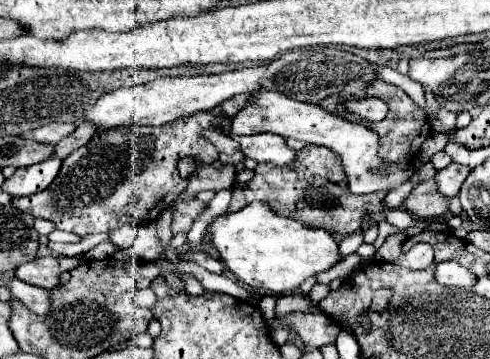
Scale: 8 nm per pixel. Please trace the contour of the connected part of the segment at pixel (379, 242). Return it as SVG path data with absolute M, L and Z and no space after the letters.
M381 221L378 223L378 237L373 243L373 246L378 250L384 243L386 237L400 232L396 227L389 224L387 221Z

